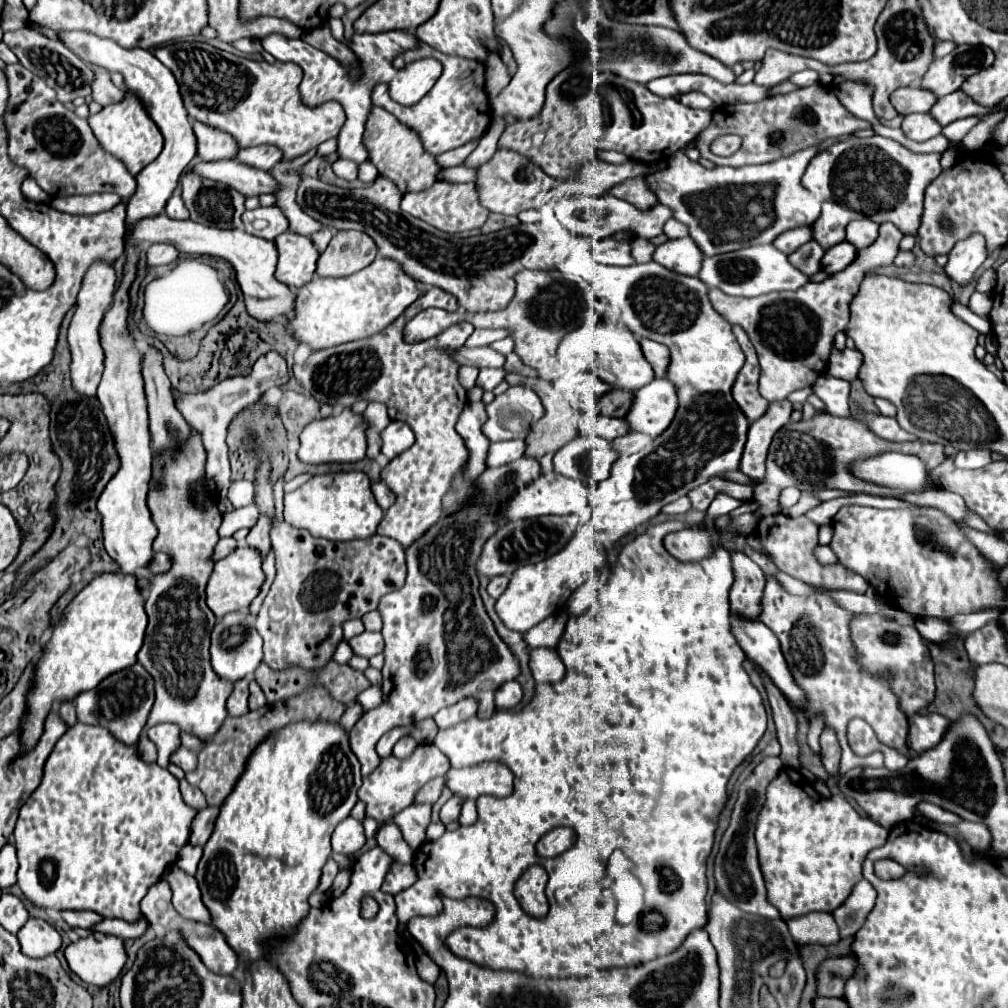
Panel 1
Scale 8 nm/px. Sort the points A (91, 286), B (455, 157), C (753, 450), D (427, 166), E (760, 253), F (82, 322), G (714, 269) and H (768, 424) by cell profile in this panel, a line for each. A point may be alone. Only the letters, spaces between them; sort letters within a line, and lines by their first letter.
A F
B
C H
D
E G

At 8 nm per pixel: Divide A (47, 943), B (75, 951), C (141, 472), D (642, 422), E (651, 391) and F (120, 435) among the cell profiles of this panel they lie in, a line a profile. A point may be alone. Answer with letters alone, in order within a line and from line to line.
A
B
C F
D E

